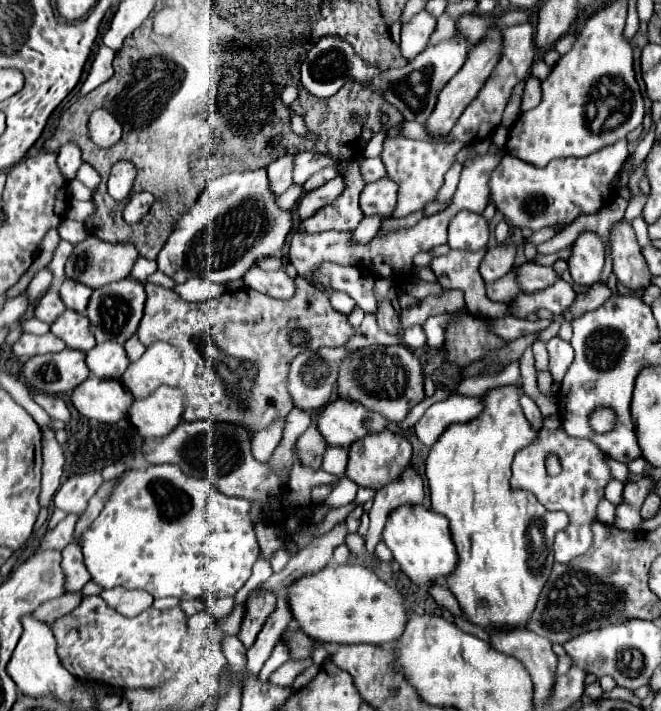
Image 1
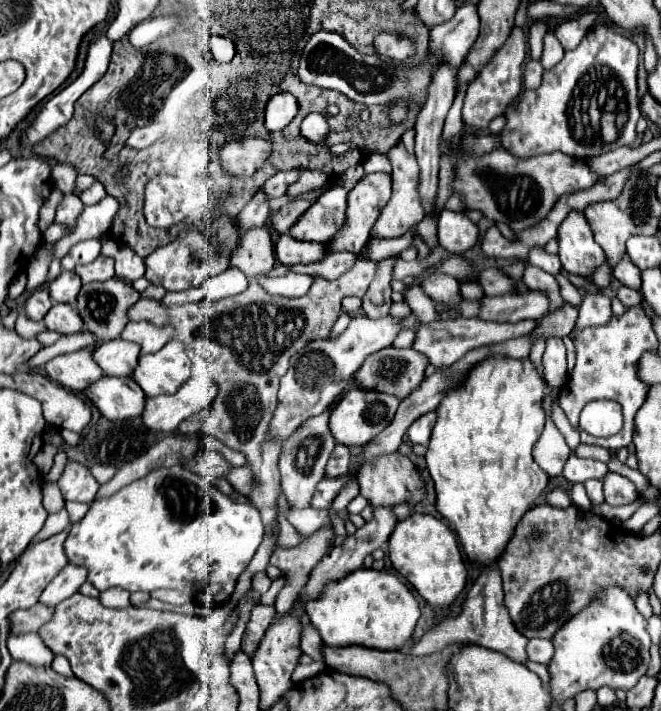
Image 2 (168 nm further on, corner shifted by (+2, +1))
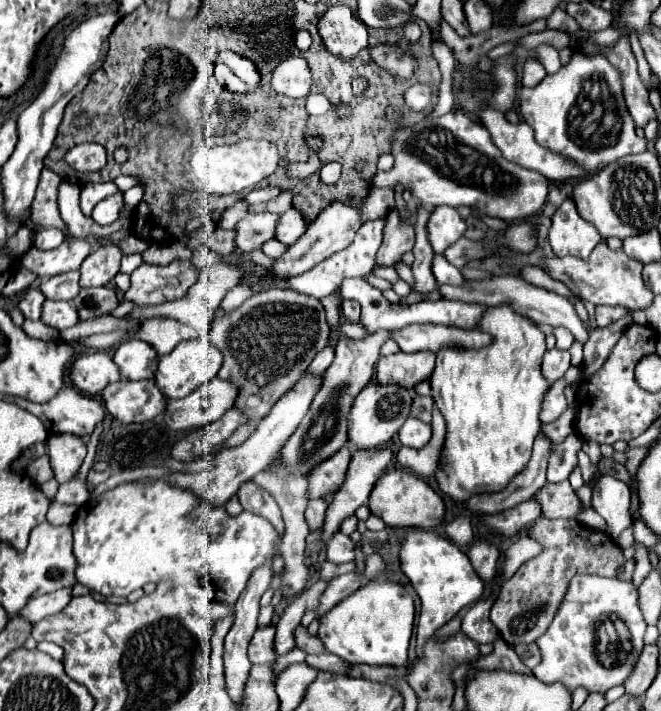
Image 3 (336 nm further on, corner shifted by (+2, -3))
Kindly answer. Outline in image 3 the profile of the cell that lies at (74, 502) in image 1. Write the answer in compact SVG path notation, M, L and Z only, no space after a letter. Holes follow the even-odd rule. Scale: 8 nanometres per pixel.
M50 434L46 446L56 480L64 484L66 480L74 478L86 456L86 444L82 438L74 434Z

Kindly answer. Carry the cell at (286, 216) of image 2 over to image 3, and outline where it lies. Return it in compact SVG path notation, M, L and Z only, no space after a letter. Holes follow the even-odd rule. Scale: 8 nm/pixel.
M248 214L242 218L236 232L236 252L250 252L260 248L266 240L274 238L274 222L278 214Z

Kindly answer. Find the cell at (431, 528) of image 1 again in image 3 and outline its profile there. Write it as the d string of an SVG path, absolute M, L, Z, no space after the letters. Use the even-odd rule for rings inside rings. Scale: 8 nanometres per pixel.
M418 528L408 530L406 538L402 540L400 562L404 574L410 578L422 602L420 620L418 620L418 640L416 640L418 642L416 654L422 654L422 644L426 642L426 636L440 630L454 616L458 616L466 606L478 602L484 594L486 584L474 572L468 556L464 556L464 552L454 542L438 536L434 530L418 530Z

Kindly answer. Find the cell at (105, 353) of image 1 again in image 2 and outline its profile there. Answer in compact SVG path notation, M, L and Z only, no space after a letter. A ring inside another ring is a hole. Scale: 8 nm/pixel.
M122 338L100 344L94 350L94 362L102 368L106 376L130 376L134 364L138 364L140 348Z

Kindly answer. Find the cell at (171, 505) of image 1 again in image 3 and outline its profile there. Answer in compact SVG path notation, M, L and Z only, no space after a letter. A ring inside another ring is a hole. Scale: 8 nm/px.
M154 482L150 486L142 484L120 484L114 490L102 494L96 500L86 502L74 522L74 556L78 560L76 578L80 584L88 586L90 590L100 592L102 596L128 596L136 588L142 588L148 582L162 582L166 578L176 578L188 570L210 576L210 580L216 584L216 598L218 602L234 604L238 596L244 592L246 582L250 580L254 568L266 564L270 556L276 554L276 542L280 534L270 526L262 516L254 516L252 512L242 512L238 516L226 514L224 508L216 508L208 516L208 524L204 530L198 528L198 524L192 524L188 520L188 514L200 504L198 496L192 492L168 486L166 482Z

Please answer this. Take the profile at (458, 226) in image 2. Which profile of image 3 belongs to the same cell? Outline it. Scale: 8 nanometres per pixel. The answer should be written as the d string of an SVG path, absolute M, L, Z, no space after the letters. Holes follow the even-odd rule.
M452 206L432 208L426 224L426 232L434 252L442 254L450 244L454 244L464 234L464 230L466 230L466 224L460 218L456 208Z

